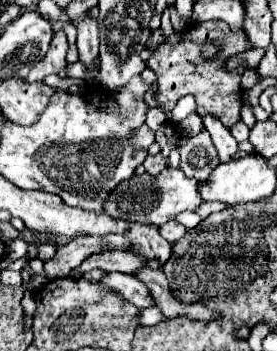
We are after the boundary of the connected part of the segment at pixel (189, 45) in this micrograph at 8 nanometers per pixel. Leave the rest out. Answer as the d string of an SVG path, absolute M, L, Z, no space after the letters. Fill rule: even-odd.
M209 20L209 22L199 22L193 28L189 28L179 42L181 44L171 44L171 46L169 46L169 42L161 44L147 60L147 66L153 68L157 74L159 92L155 94L155 100L163 106L163 110L171 110L181 96L193 94L195 102L197 102L197 110L215 110L215 114L221 116L221 122L225 126L233 126L235 122L239 122L239 110L243 104L243 100L241 100L241 94L243 94L241 74L245 72L245 66L241 66L235 72L229 72L225 68L225 62L231 56L251 50L247 34L243 30L233 32L227 26L227 22L223 22L223 20ZM209 40L217 40L223 44L223 50L217 56L217 60L203 60L201 58L197 42L209 42Z

